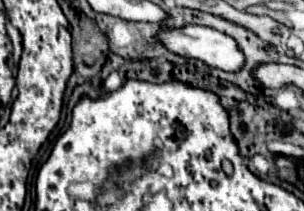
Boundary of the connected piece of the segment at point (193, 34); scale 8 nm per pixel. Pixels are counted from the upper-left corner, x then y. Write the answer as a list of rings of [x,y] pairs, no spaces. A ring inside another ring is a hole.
[[[184,26],[162,34],[164,46],[180,56],[190,56],[208,66],[238,72],[244,66],[244,54],[236,40],[208,26]]]

